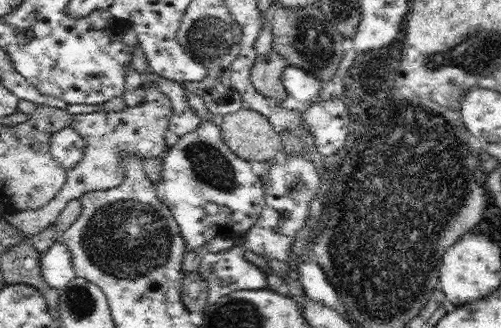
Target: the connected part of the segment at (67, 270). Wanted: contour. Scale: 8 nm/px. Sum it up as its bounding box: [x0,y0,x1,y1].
[40,240,77,291]

